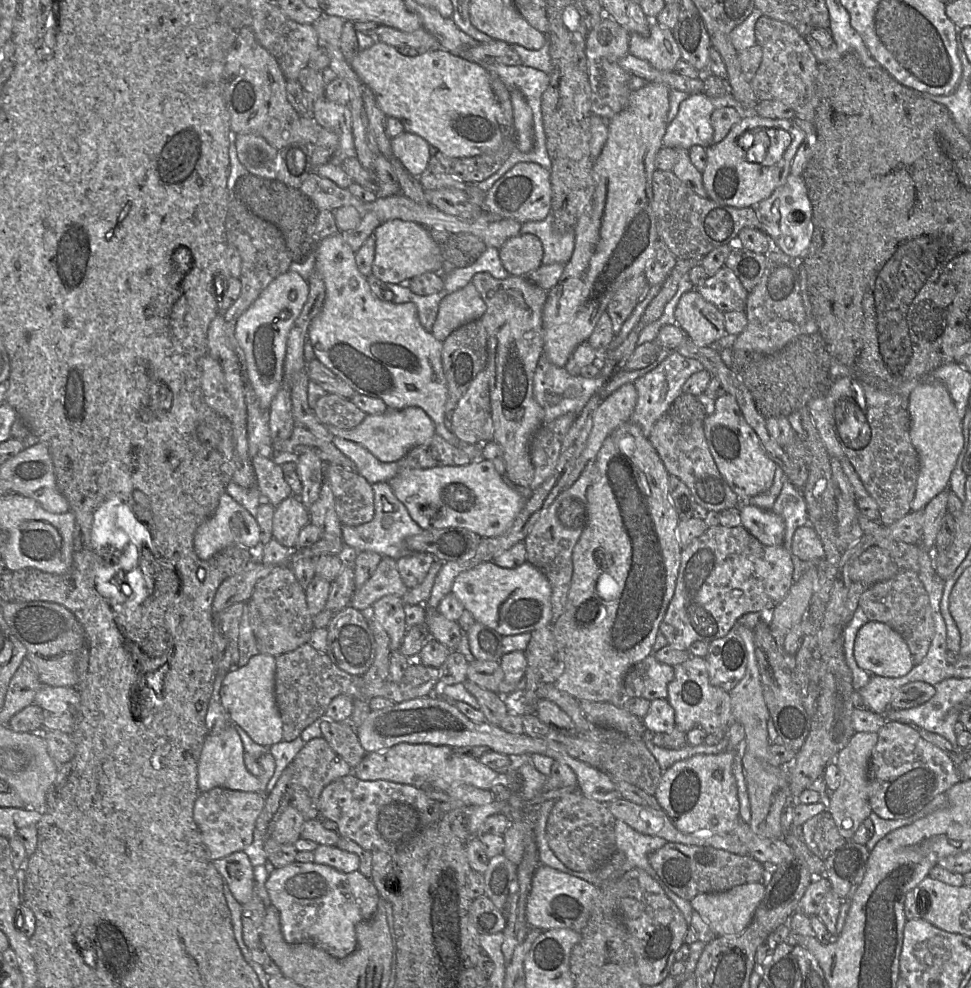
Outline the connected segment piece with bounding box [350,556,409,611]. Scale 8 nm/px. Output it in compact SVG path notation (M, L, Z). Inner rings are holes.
M383 556L373 575L360 588L355 589L350 606L359 611L370 611L371 606L381 597L395 595L403 598L408 591L409 589L403 583L397 569L396 560L388 556Z

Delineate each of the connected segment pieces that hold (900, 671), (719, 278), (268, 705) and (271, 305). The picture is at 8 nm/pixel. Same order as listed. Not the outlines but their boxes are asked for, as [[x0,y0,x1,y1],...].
[[853,621,914,677],[694,266,749,312],[220,653,283,747],[236,270,309,410]]

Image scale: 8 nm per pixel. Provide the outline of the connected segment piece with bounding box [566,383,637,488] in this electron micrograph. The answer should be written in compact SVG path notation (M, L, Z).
M633 383L620 386L603 400L594 413L586 446L566 481L566 488L579 478L589 462L594 462L604 440L621 424L630 421L636 402L637 393Z

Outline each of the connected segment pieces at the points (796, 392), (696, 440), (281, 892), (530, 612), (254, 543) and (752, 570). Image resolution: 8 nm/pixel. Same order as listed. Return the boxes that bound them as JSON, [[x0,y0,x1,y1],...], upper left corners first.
[[730,331,831,417],[647,414,739,513],[266,862,381,958],[451,561,551,636],[194,493,262,560],[659,525,793,649]]

